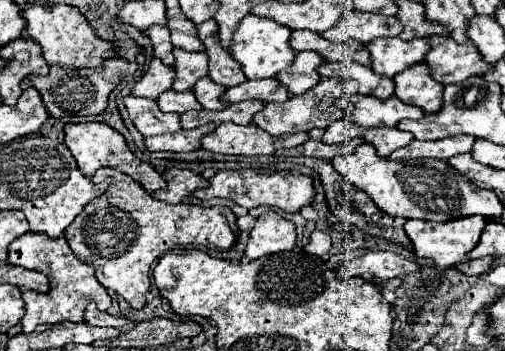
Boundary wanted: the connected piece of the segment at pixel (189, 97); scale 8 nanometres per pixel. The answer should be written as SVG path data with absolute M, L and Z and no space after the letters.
M176 90L162 92L156 102L162 112L176 112L176 114L184 114L188 110L200 108L200 102L196 100L192 90L188 90L188 92L176 92Z

